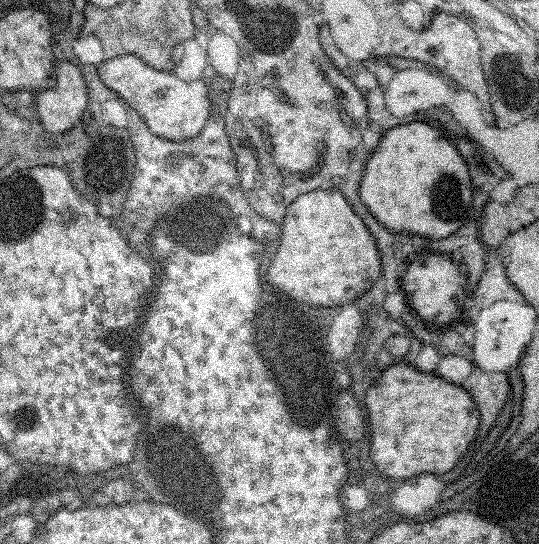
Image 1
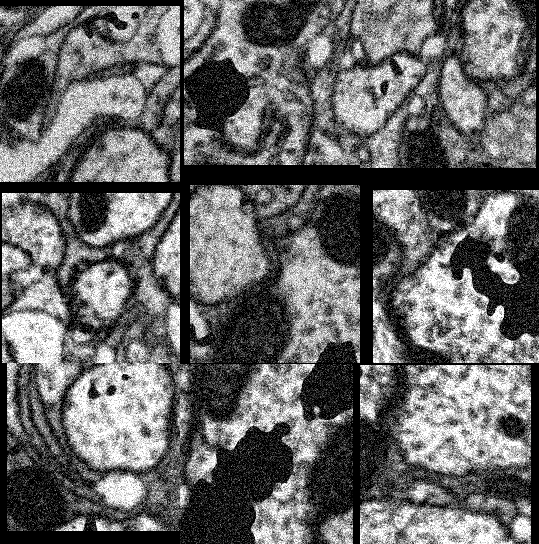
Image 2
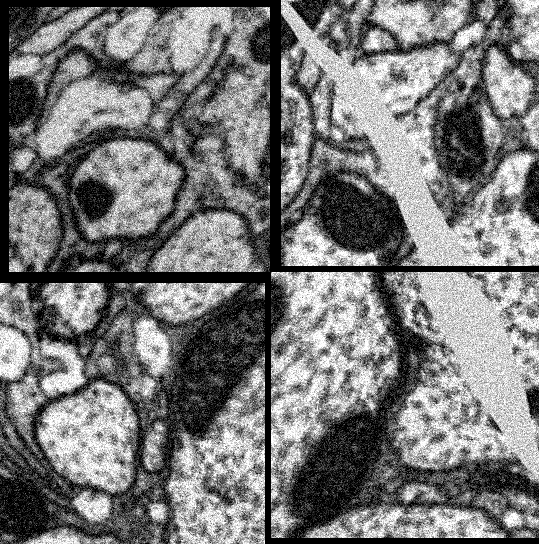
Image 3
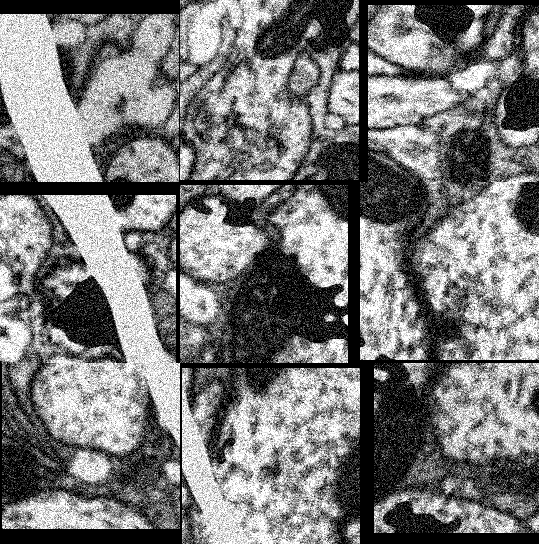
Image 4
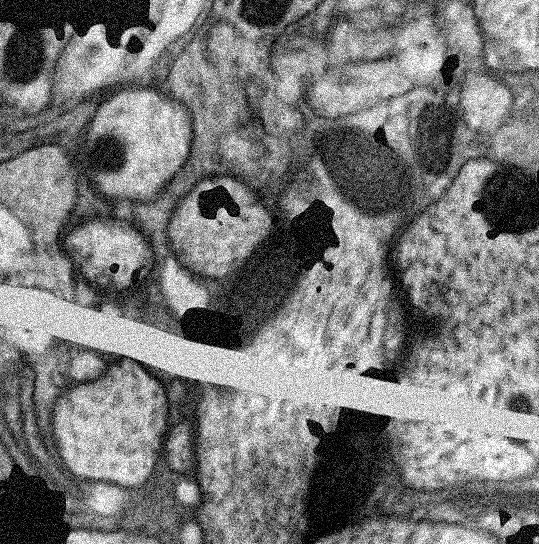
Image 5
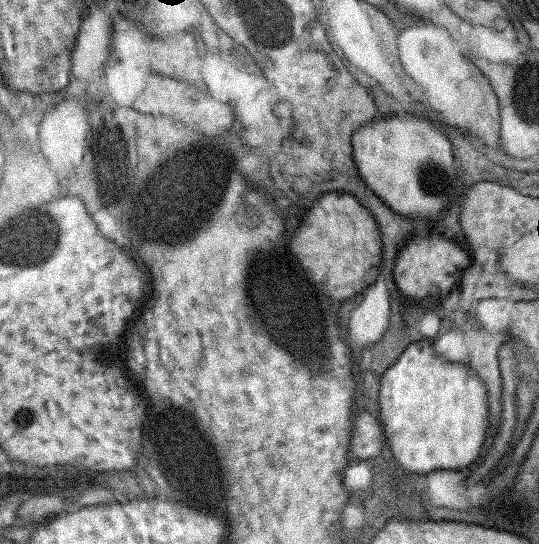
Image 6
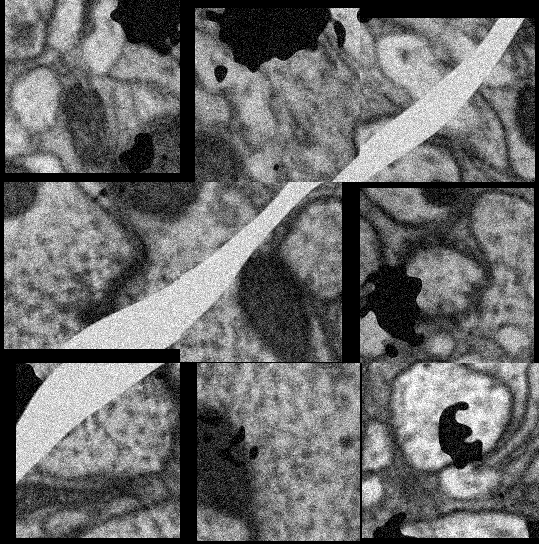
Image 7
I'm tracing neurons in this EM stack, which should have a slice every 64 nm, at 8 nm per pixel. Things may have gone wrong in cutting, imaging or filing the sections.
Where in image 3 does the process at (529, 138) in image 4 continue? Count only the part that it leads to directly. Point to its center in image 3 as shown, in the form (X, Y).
(508, 89)

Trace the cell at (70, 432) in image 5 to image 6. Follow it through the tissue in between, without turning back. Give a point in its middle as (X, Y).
(428, 414)

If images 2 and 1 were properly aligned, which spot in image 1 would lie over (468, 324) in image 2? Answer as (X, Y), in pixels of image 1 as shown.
(77, 299)

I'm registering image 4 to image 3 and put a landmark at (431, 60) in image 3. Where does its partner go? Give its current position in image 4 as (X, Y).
(439, 88)

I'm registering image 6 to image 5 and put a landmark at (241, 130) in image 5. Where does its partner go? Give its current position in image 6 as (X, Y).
(304, 148)

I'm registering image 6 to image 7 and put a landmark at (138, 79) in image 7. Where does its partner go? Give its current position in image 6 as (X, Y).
(161, 110)

